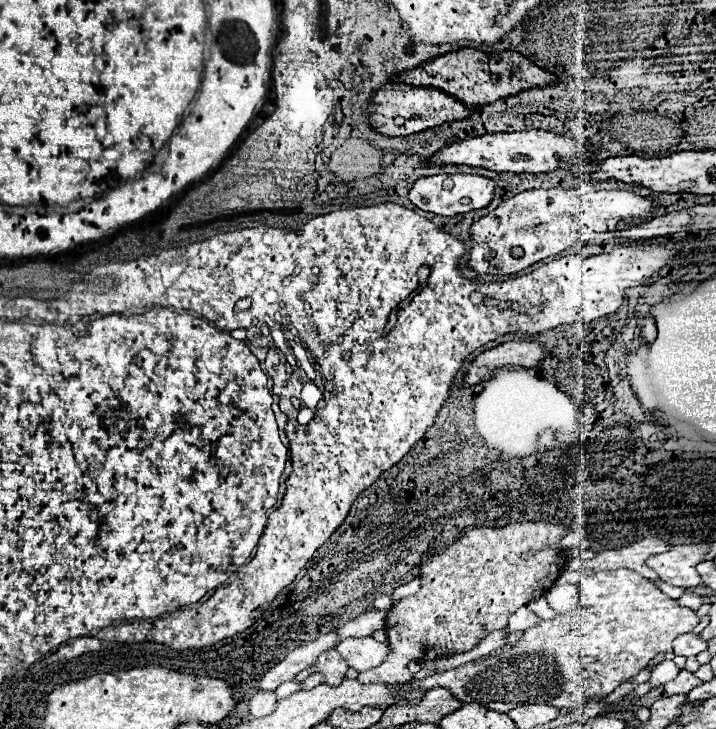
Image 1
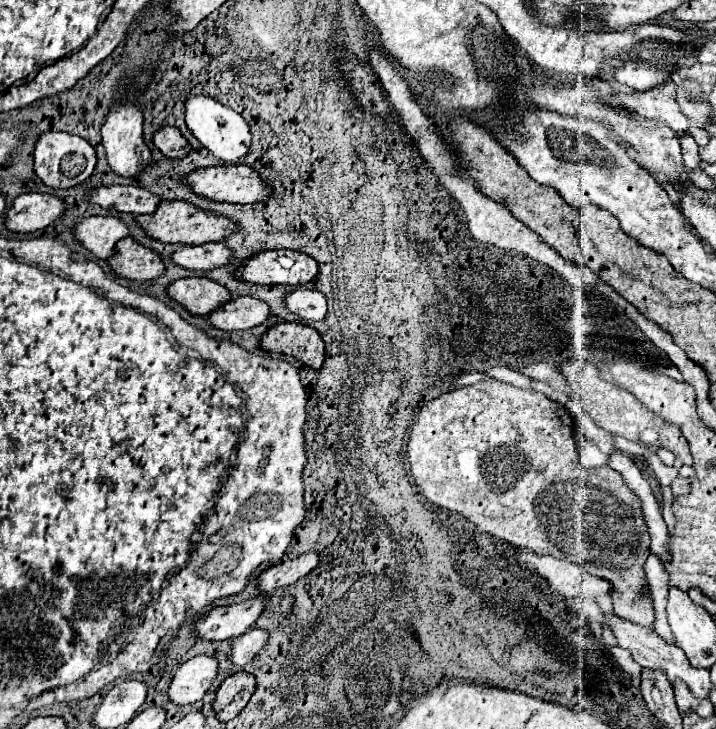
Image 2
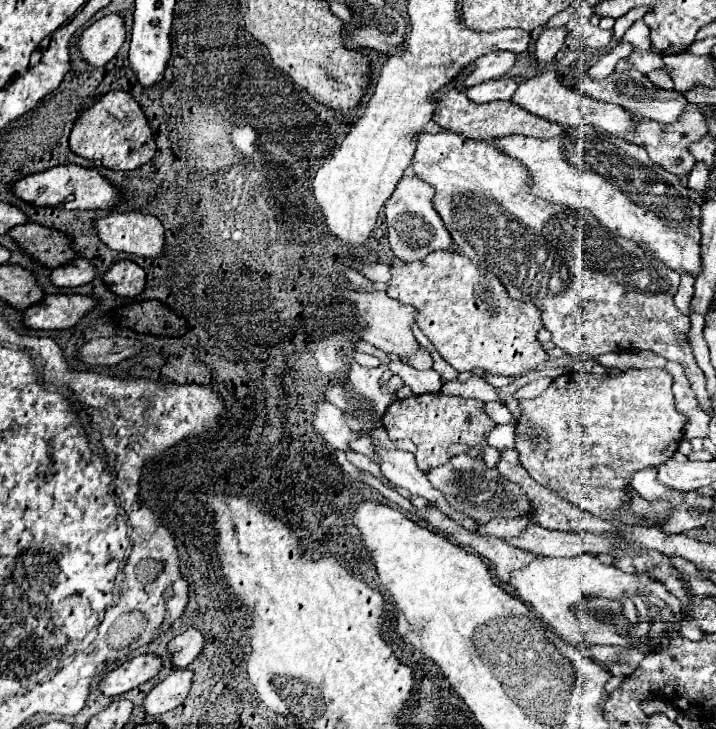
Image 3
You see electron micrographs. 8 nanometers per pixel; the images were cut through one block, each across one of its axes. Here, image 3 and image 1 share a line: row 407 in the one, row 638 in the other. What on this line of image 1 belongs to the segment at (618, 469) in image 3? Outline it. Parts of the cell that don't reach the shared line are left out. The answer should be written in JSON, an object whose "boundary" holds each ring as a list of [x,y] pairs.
{"boundary":[[[616,570],[616,600],[606,600],[606,608],[602,608],[602,574],[594,574],[582,580],[580,586],[580,604],[564,614],[558,614],[552,620],[542,620],[542,624],[524,632],[524,636],[514,646],[502,646],[490,652],[484,658],[458,666],[454,670],[432,674],[428,678],[412,678],[406,682],[410,690],[432,690],[446,688],[456,700],[464,704],[480,704],[490,710],[508,712],[512,708],[520,708],[524,704],[546,704],[556,708],[570,708],[570,704],[586,702],[588,698],[600,698],[618,688],[620,682],[636,676],[640,670],[648,666],[648,662],[660,652],[672,652],[672,640],[680,634],[692,632],[692,628],[700,622],[694,610],[678,606],[676,600],[668,598],[660,592],[650,580],[642,578],[630,570]]]}

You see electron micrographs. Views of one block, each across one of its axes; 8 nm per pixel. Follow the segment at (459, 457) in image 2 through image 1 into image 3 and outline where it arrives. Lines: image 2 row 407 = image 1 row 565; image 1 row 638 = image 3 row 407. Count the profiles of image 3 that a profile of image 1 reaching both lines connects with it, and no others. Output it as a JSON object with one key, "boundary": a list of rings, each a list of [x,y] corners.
{"boundary":[[[422,394],[422,396],[410,396],[406,400],[396,400],[384,412],[382,424],[384,424],[390,440],[410,438],[418,446],[416,464],[424,472],[428,468],[444,464],[450,458],[446,454],[446,448],[454,442],[470,444],[472,446],[470,456],[482,458],[480,448],[486,446],[486,434],[488,434],[488,430],[492,430],[496,426],[490,420],[490,416],[482,410],[482,402],[464,400],[464,398],[446,396],[446,394]]]}

